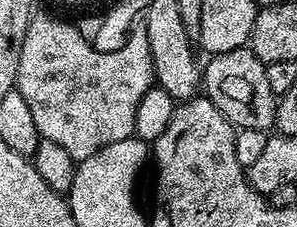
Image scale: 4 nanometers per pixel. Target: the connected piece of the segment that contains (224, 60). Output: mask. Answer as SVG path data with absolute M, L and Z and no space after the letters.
M249 46L232 49L232 53L209 56L204 63L201 86L205 98L211 99L216 109L220 109L220 113L224 113L235 128L260 129L264 132L273 128L278 99L272 85L268 85L266 64L250 52Z

